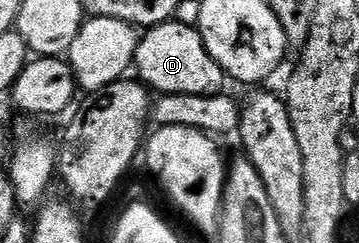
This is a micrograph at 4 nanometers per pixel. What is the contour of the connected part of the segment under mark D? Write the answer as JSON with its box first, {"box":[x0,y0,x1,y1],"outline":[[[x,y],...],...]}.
{"box":[134,22,226,96],"outline":[[[177,22],[158,24],[140,36],[140,45],[136,47],[134,72],[156,94],[214,96],[226,83],[224,72],[218,62],[210,58],[199,31],[195,27]]]}

